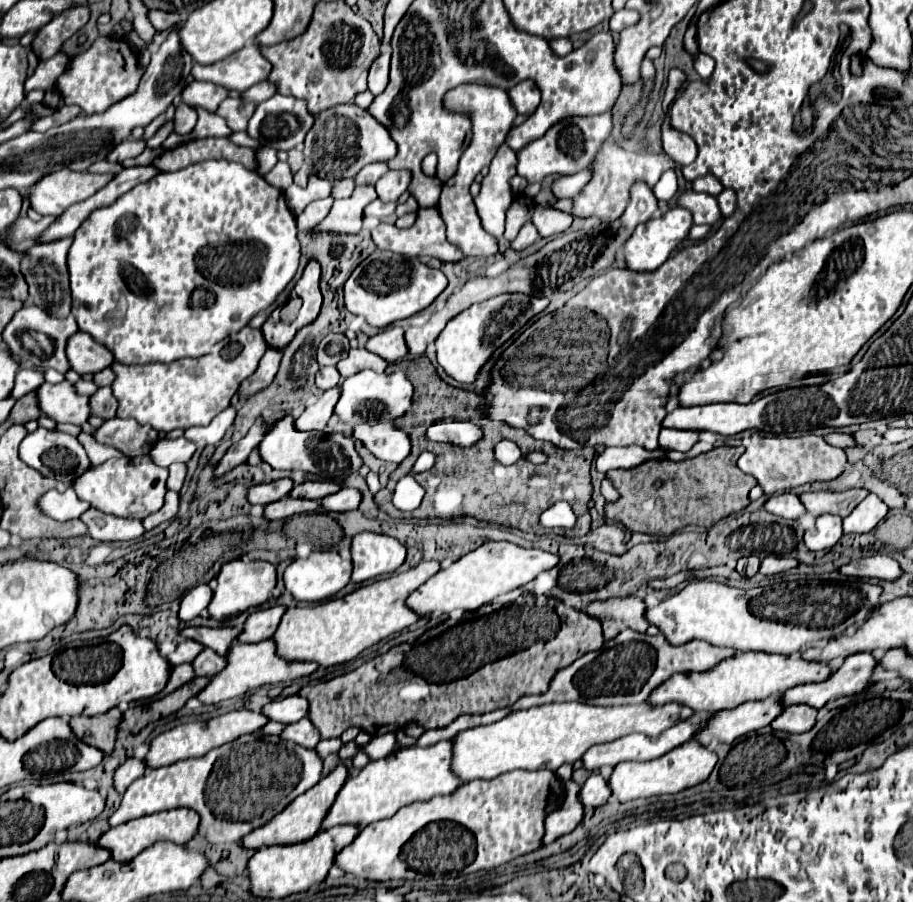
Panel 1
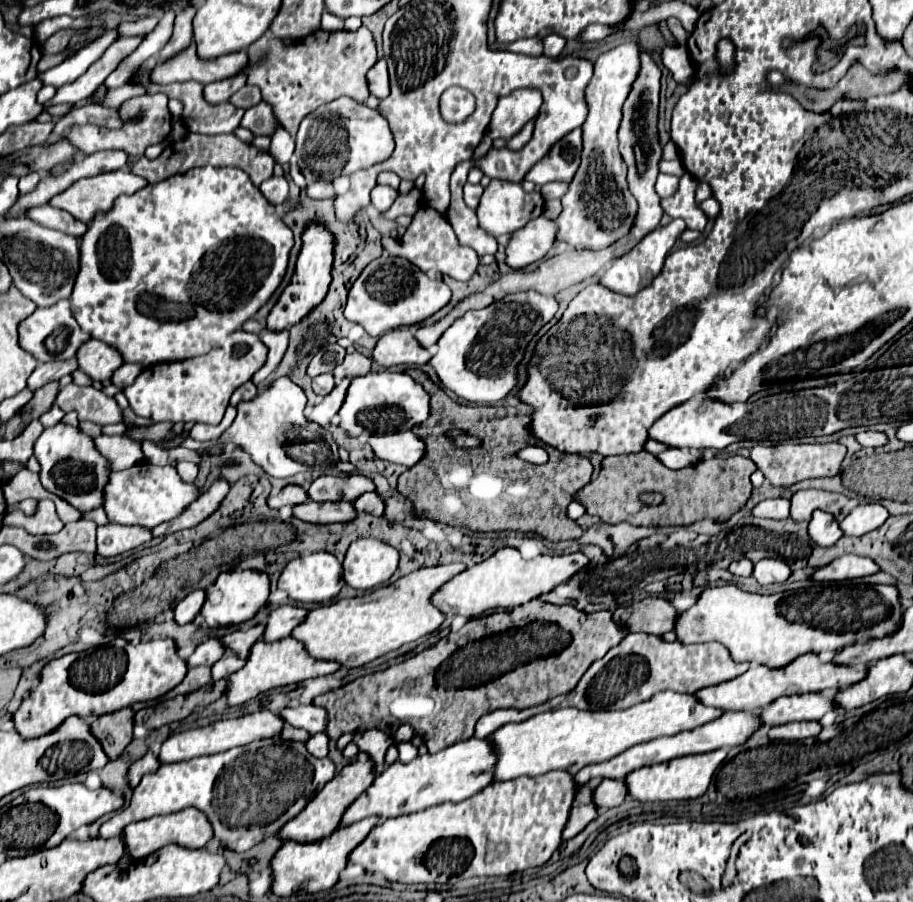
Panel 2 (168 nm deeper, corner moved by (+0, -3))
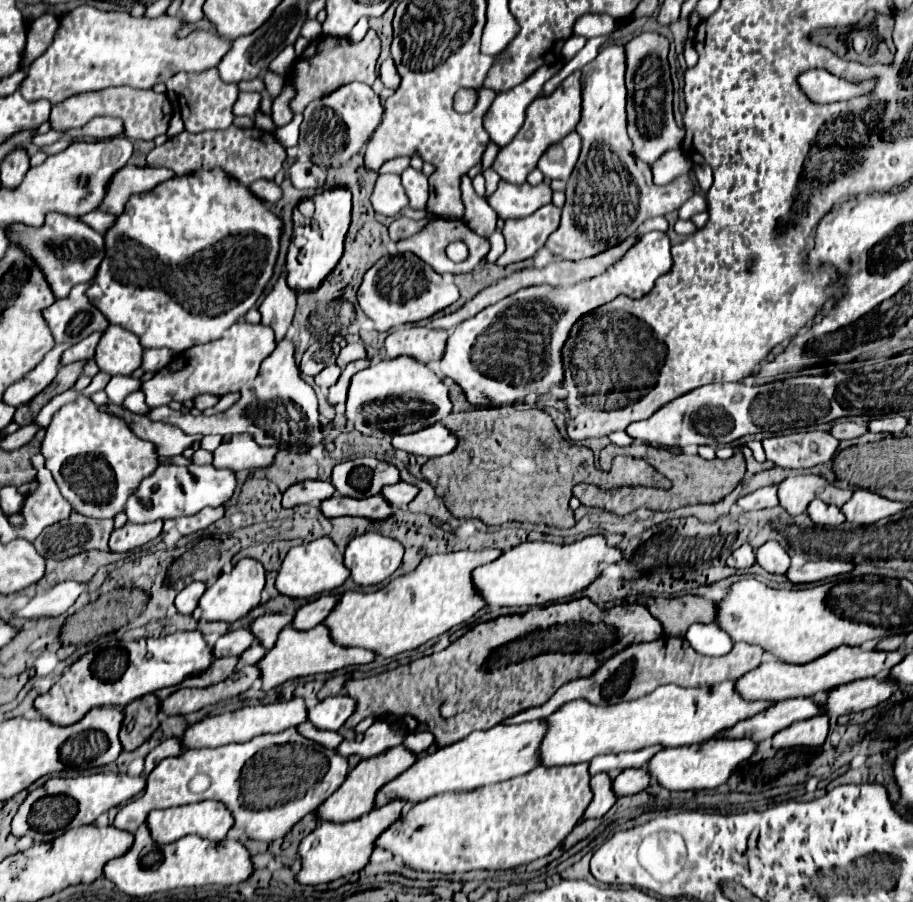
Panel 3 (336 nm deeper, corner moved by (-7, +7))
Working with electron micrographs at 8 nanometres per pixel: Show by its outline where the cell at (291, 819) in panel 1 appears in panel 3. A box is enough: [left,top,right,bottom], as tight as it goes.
[316,746,416,822]

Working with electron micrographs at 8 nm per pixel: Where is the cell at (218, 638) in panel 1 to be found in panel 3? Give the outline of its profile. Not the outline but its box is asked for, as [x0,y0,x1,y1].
[250,614,292,650]

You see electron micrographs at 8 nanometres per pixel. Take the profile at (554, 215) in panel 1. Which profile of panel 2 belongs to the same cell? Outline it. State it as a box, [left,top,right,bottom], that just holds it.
[505,216,557,268]

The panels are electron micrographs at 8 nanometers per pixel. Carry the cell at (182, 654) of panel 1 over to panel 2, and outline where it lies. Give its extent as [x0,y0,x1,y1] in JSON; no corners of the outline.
[187,638,227,668]

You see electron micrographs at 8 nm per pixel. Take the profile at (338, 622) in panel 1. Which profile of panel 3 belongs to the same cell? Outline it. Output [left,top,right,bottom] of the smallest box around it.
[324,548,500,658]

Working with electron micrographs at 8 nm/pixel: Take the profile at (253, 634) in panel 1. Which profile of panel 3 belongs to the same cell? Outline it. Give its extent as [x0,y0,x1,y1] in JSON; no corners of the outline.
[292,594,338,630]

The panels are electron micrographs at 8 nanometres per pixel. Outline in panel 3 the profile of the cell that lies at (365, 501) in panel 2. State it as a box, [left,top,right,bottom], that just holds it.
[382,482,418,506]

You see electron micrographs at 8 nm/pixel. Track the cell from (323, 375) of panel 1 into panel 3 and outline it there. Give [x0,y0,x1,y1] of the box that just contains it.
[314,364,342,388]

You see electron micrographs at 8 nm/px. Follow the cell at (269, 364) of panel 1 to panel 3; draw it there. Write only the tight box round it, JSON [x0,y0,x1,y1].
[260,274,296,342]

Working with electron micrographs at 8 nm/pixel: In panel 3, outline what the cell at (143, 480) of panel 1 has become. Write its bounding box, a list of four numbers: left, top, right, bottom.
[126,464,236,522]

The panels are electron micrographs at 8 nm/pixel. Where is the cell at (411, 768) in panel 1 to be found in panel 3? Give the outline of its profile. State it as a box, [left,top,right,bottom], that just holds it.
[376,720,546,806]

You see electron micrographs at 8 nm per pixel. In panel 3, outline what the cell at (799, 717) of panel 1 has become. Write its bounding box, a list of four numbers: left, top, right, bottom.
[772,716,828,748]

